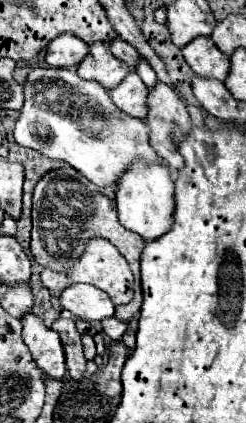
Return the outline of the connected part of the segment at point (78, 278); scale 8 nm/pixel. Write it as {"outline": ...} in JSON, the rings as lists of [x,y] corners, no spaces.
{"outline":[[[99,236],[87,240],[83,254],[67,270],[57,272],[57,270],[51,270],[49,266],[43,266],[43,270],[41,270],[41,282],[49,290],[49,294],[55,296],[55,298],[59,298],[61,292],[67,286],[77,284],[77,282],[87,282],[87,284],[93,284],[93,286],[101,288],[103,292],[109,294],[109,298],[117,306],[119,304],[127,304],[133,298],[133,274],[131,274],[131,270],[127,266],[127,260],[119,254],[119,250],[109,240],[99,238]]]}

